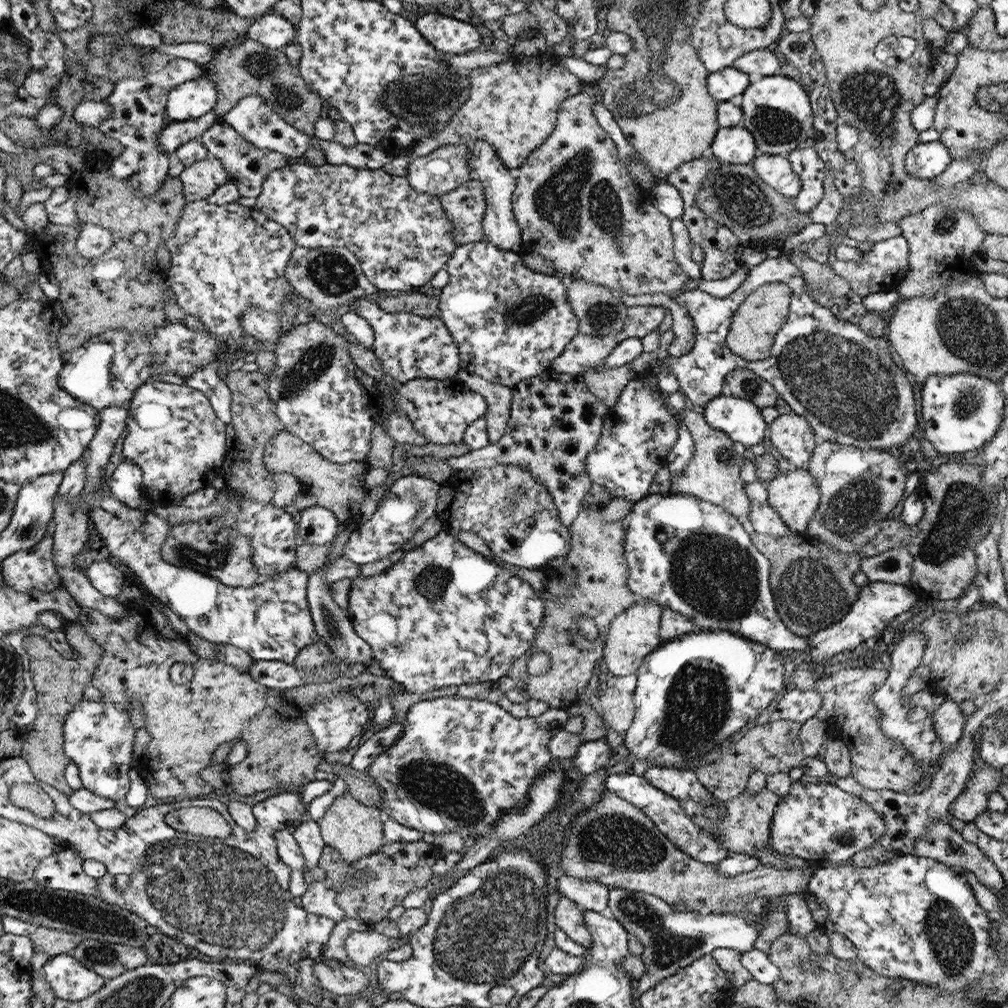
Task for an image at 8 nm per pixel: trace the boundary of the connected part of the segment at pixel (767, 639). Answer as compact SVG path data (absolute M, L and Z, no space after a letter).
M648 494L642 500L632 505L631 511L621 520L624 529L626 529L626 538L624 547L626 547L626 559L630 565L630 579L627 580L627 586L634 591L635 596L639 599L647 598L658 602L663 608L668 607L679 614L682 614L690 623L693 623L698 630L725 630L734 632L741 637L752 639L754 642L764 643L772 647L772 650L784 651L800 650L801 654L809 652L809 640L807 637L795 635L788 630L787 625L780 619L778 606L775 602L775 595L769 587L769 568L770 561L767 555L764 555L751 541L751 535L746 533L742 523L738 521L731 511L727 511L723 506L712 504L704 499L696 498L692 495L674 494Z

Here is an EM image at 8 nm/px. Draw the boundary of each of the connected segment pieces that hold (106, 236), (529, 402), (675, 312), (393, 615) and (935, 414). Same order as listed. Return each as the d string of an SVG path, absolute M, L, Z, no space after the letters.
M86 223L76 242L76 249L83 257L98 259L112 248L113 236L105 226Z
M548 370L540 376L511 386L511 389L514 391L514 400L511 406L510 422L508 422L507 432L504 433L502 440L494 444L489 442L485 447L459 457L446 458L445 461L450 464L454 472L466 469L486 469L494 467L494 464L512 464L515 468L524 467L524 469L532 471L532 475L536 476L536 479L550 490L559 511L559 519L568 526L571 534L571 522L583 509L582 499L594 484L590 481L590 475L586 473L585 460L600 438L604 416L608 413L609 408L606 408L604 402L598 400L585 385L582 374L570 376Z
M660 292L658 294L639 294L638 296L630 296L629 294L620 294L623 302L628 307L642 305L656 305L664 307L669 311L672 318L672 333L674 340L669 346L669 355L671 357L680 358L684 354L688 354L694 345L694 323L692 317L688 314L682 305L679 305L672 296Z
M441 530L435 537L425 541L418 549L408 550L404 558L393 564L388 570L363 579L362 577L351 580L351 589L348 596L348 616L353 624L354 630L360 638L364 639L373 650L372 658L378 661L380 668L385 675L394 682L401 684L409 693L417 692L422 694L442 688L442 686L460 686L472 683L483 683L498 681L506 677L511 666L520 657L527 653L528 649L535 644L536 635L543 626L544 614L546 614L546 602L540 596L540 592L526 582L523 578L517 577L510 569L497 565L492 559L483 554L476 553L466 547L460 539L453 537L450 533Z
M952 374L952 376L938 375L928 377L926 385L922 386L922 420L925 438L932 442L935 450L940 453L955 457L973 455L978 448L989 444L995 437L1000 425L1003 424L1004 414L1006 413L1006 396L1003 394L1001 385L990 382L986 378L974 376L974 374Z

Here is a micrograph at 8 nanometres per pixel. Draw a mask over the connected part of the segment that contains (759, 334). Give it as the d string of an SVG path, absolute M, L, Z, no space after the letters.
M767 282L753 290L734 312L727 338L727 346L742 359L762 361L770 357L776 334L789 316L791 288L785 283Z

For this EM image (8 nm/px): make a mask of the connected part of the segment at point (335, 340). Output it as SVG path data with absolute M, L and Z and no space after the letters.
M317 318L294 326L287 325L275 348L276 366L268 377L268 394L276 404L276 415L283 422L284 430L298 435L310 443L335 464L364 461L371 449L372 429L383 411L381 390L376 380L366 375L350 358L345 334L337 334L329 323Z

